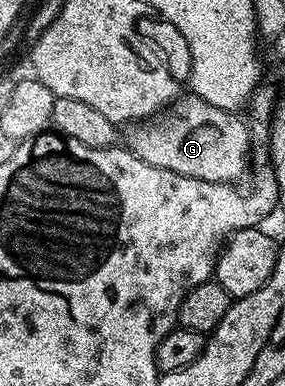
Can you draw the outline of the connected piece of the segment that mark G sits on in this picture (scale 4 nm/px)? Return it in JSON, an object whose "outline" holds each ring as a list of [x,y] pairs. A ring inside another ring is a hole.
{"outline":[[[193,93],[175,99],[172,108],[163,110],[157,117],[127,126],[124,143],[140,161],[148,161],[148,165],[156,165],[156,169],[172,169],[172,173],[196,177],[196,181],[234,185],[252,163],[247,120],[233,111],[216,109],[216,105],[208,105],[208,101]]]}

